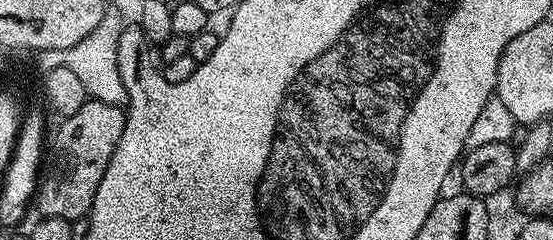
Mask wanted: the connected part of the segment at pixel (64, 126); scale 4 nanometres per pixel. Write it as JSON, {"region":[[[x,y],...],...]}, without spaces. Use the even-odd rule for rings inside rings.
{"region":[[[89,99],[82,107],[78,107],[78,111],[74,111],[74,115],[59,122],[61,125],[57,127],[56,134],[53,137],[51,134],[47,142],[36,187],[34,205],[40,208],[40,217],[57,217],[76,223],[79,217],[80,220],[87,218],[92,212],[94,195],[98,195],[98,183],[102,183],[102,175],[106,175],[106,167],[110,163],[110,155],[114,155],[114,147],[118,147],[118,139],[122,139],[124,114],[125,110],[119,105]]]}

